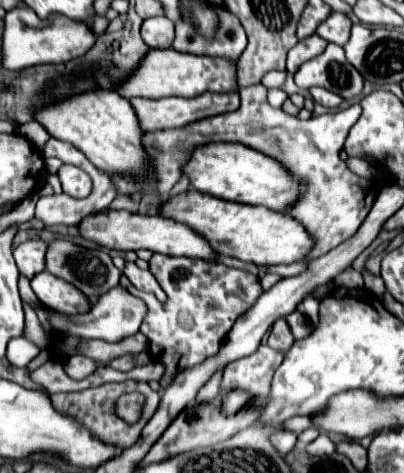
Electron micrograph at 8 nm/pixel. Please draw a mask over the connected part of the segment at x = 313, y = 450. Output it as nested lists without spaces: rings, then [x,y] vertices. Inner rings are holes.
[[[320,433],[318,435],[318,439],[316,441],[312,441],[308,447],[306,447],[306,451],[310,453],[310,455],[332,455],[334,451],[336,451],[336,445],[330,441],[330,437],[326,435],[326,433]]]

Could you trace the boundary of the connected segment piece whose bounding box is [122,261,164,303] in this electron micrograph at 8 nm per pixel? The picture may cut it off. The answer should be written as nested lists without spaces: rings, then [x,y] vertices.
[[[128,261],[122,273],[130,279],[130,283],[132,283],[136,289],[146,291],[146,293],[154,293],[156,299],[164,303],[164,291],[160,289],[158,281],[152,277],[150,271],[144,271],[144,269],[140,269],[136,263],[130,263],[130,261]]]

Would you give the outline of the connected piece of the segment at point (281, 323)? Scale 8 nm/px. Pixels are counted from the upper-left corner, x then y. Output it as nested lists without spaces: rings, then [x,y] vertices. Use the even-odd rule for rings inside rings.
[[[278,319],[270,331],[270,337],[268,337],[268,345],[280,353],[286,353],[294,343],[294,337],[290,333],[290,327],[286,325],[284,319]]]

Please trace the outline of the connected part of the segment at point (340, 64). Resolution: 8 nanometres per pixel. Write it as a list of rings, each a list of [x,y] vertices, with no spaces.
[[[328,45],[326,51],[310,61],[306,61],[300,71],[294,75],[294,81],[300,89],[322,87],[342,99],[354,99],[362,93],[364,79],[344,57],[340,45]]]

